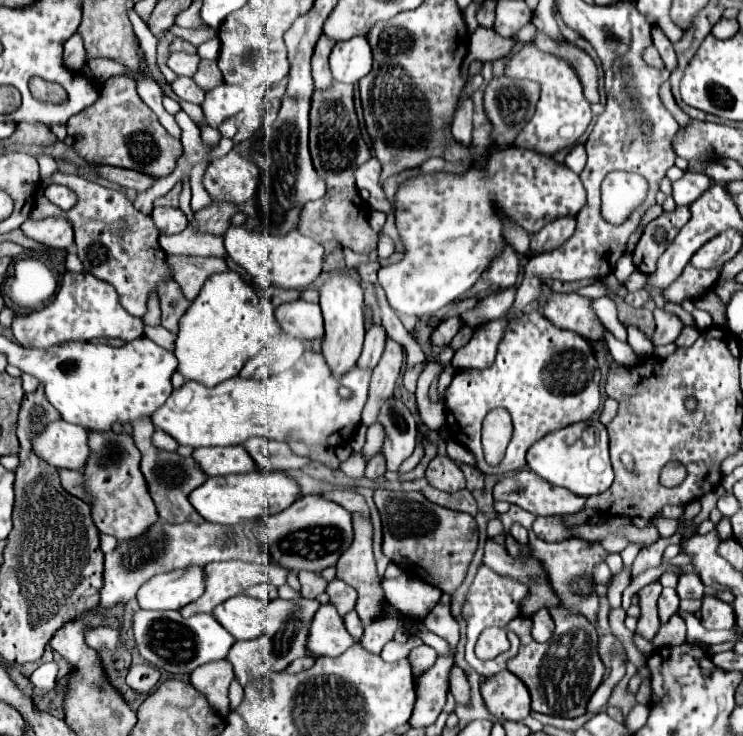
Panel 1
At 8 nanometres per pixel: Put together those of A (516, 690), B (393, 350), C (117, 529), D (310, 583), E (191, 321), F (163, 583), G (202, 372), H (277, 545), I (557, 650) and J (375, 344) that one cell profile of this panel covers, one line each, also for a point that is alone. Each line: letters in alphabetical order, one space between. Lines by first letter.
A
B
C
D
E G
F
H
I
J

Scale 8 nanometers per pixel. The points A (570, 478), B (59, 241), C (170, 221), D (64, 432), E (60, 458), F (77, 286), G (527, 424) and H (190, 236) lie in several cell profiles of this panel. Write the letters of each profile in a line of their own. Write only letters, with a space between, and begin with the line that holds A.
A
B
C
D E
F
G
H

